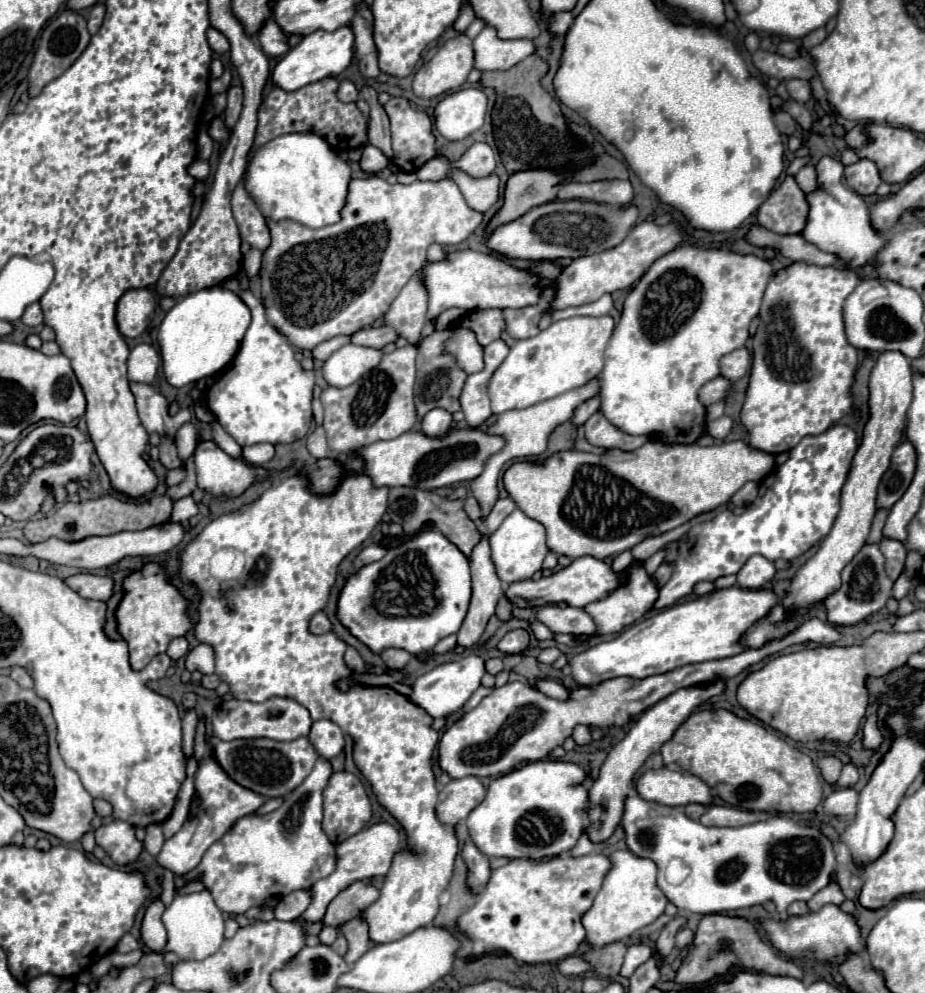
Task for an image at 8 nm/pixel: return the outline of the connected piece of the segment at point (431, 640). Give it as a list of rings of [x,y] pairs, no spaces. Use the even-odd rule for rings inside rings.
[[[421,531],[417,535],[413,535],[409,541],[401,543],[399,547],[393,547],[387,551],[387,555],[375,563],[369,563],[365,567],[361,567],[357,573],[349,575],[341,593],[339,593],[339,601],[337,601],[337,619],[341,621],[341,625],[355,637],[359,639],[363,645],[367,645],[373,653],[383,653],[387,647],[399,647],[411,655],[417,655],[417,653],[423,653],[423,651],[431,651],[435,647],[437,641],[441,641],[443,637],[451,635],[451,633],[457,633],[465,615],[467,615],[467,607],[469,607],[469,599],[471,599],[471,573],[469,573],[469,561],[467,557],[439,531]]]

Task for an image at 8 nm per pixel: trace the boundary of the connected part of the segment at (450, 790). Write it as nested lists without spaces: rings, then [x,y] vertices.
[[[463,777],[451,779],[443,791],[439,793],[437,801],[437,819],[443,825],[457,825],[465,821],[467,815],[483,801],[485,787],[477,777]]]

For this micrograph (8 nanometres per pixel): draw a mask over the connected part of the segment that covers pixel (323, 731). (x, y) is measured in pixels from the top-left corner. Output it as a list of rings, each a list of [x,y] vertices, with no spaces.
[[[319,719],[319,721],[315,721],[313,727],[311,727],[309,741],[313,743],[315,751],[317,751],[323,759],[331,759],[331,757],[335,757],[335,755],[339,755],[339,753],[343,751],[345,735],[343,735],[341,727],[335,725],[333,721]]]

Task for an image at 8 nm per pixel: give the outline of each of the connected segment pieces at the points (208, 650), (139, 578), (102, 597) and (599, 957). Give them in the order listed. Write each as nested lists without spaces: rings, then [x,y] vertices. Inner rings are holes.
[[[199,643],[193,647],[185,659],[185,667],[189,671],[201,671],[201,673],[213,673],[215,669],[215,651],[207,643]]]
[[[149,561],[141,569],[133,571],[123,581],[123,597],[115,611],[117,633],[129,645],[129,663],[135,671],[141,671],[155,655],[165,653],[167,645],[175,637],[185,637],[195,623],[189,617],[191,601],[169,581],[163,563]]]
[[[77,573],[63,581],[67,583],[67,587],[77,591],[81,597],[97,599],[97,601],[107,601],[113,589],[111,577],[101,577],[101,575],[91,575],[91,573]]]
[[[619,941],[619,943],[611,943],[611,945],[605,945],[605,947],[593,949],[593,951],[585,953],[583,957],[595,967],[597,975],[615,977],[619,973],[621,965],[623,965],[625,951],[627,951],[627,945],[623,941]]]

